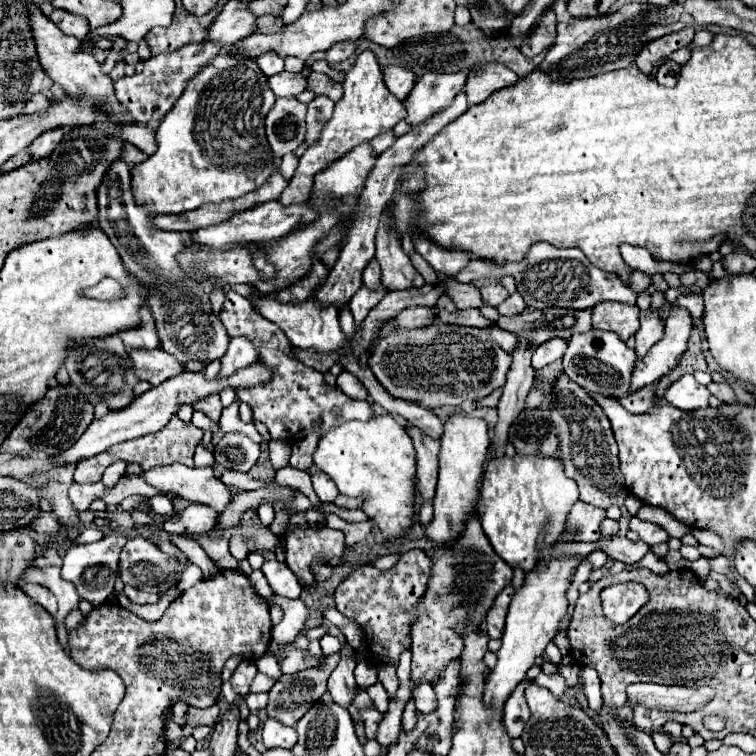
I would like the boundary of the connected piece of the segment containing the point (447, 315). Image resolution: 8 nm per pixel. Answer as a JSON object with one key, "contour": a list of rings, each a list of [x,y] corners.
{"contour":[[[457,310],[457,312],[439,312],[441,322],[453,322],[453,324],[463,324],[463,326],[477,326],[477,328],[487,328],[491,326],[491,320],[487,320],[479,310]]]}

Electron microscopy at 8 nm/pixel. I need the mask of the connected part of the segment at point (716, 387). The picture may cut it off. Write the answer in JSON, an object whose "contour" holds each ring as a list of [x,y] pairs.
{"contour":[[[711,382],[711,384],[707,384],[707,390],[713,396],[717,396],[721,402],[735,402],[737,400],[733,388],[727,382]]]}

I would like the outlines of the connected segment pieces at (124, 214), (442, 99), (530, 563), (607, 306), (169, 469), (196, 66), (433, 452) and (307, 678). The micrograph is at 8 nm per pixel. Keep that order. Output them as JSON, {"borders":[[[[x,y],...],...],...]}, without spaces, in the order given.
{"borders":[[[[121,160],[109,168],[103,184],[99,186],[97,198],[99,198],[99,228],[109,236],[111,244],[117,248],[125,264],[125,270],[149,292],[147,304],[157,324],[157,336],[161,338],[159,348],[169,352],[171,356],[177,356],[177,360],[185,364],[187,372],[203,372],[213,360],[221,360],[221,356],[225,354],[225,348],[229,346],[229,336],[225,332],[225,326],[221,324],[219,316],[213,312],[213,306],[209,302],[209,294],[205,292],[205,288],[201,288],[201,284],[197,284],[195,280],[189,280],[189,274],[181,268],[181,264],[177,264],[177,252],[181,252],[181,248],[189,244],[189,236],[179,232],[163,232],[151,226],[151,216],[147,214],[147,208],[137,206],[133,202],[131,174],[127,164]]],[[[427,72],[425,76],[419,76],[413,92],[403,100],[407,108],[407,124],[417,128],[417,124],[423,124],[429,120],[429,116],[435,116],[441,112],[441,108],[449,108],[457,92],[463,90],[467,80],[467,72],[457,74],[435,74]]],[[[515,454],[513,458],[501,456],[487,462],[481,498],[485,508],[481,514],[481,526],[493,550],[509,566],[521,566],[529,572],[537,564],[537,536],[541,534],[545,522],[549,524],[545,542],[551,544],[563,532],[567,514],[579,500],[579,490],[575,480],[565,476],[563,462],[559,458]]],[[[601,302],[593,310],[593,328],[619,334],[629,340],[639,330],[639,308],[621,302]]],[[[173,464],[145,472],[143,480],[159,490],[175,492],[179,498],[189,502],[207,504],[217,512],[225,510],[231,502],[229,488],[219,478],[215,480],[215,476],[211,476],[211,468],[187,468],[183,464]]],[[[201,42],[201,44],[185,44],[183,48],[169,52],[169,54],[157,54],[145,62],[141,74],[115,82],[117,100],[131,112],[131,116],[137,124],[161,120],[165,116],[165,112],[169,112],[169,108],[173,108],[173,104],[179,100],[187,82],[205,64],[209,64],[209,60],[213,60],[213,56],[217,56],[219,50],[221,50],[221,44]]],[[[407,424],[405,426],[409,436],[413,438],[415,450],[417,450],[417,490],[423,496],[423,500],[431,500],[435,496],[435,484],[437,484],[437,452],[441,448],[439,440],[433,440],[425,432],[421,432],[417,426]]],[[[325,662],[325,668],[321,670],[283,674],[269,692],[269,704],[265,708],[267,716],[285,726],[295,726],[327,690],[327,678],[331,674],[329,666],[331,662]]]]}

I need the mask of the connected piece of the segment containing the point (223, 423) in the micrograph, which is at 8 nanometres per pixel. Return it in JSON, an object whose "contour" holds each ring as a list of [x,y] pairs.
{"contour":[[[235,400],[231,406],[223,408],[223,414],[221,414],[221,420],[219,420],[219,430],[213,434],[213,444],[217,444],[221,440],[221,436],[227,434],[227,432],[245,432],[257,444],[263,442],[263,436],[255,430],[253,422],[241,422],[239,412],[237,412],[237,406],[239,406],[239,402]]]}

